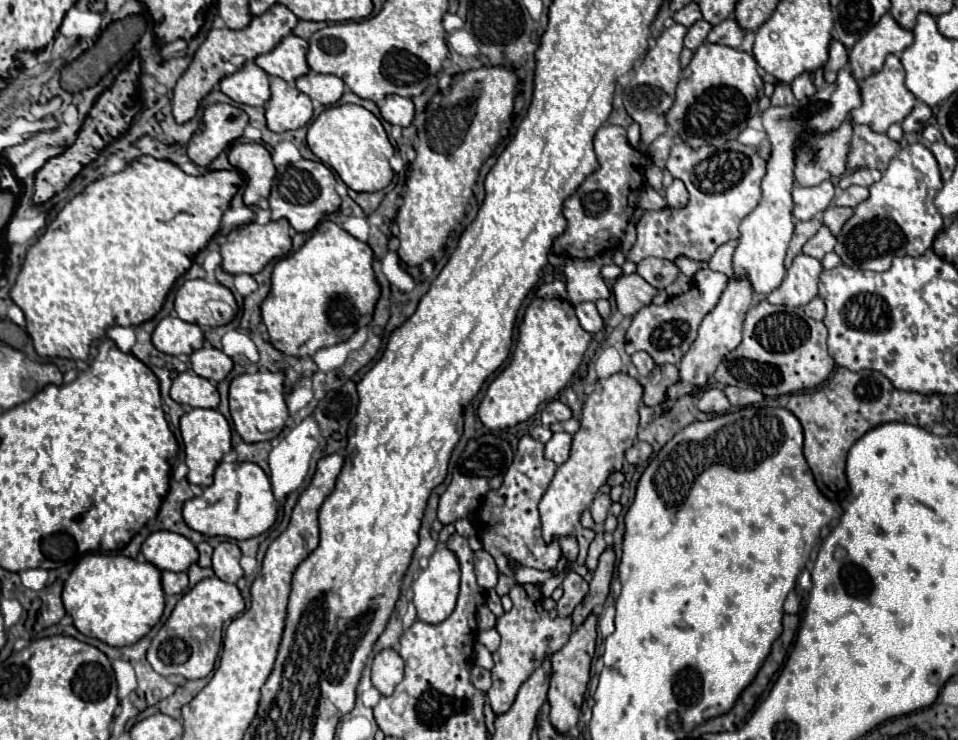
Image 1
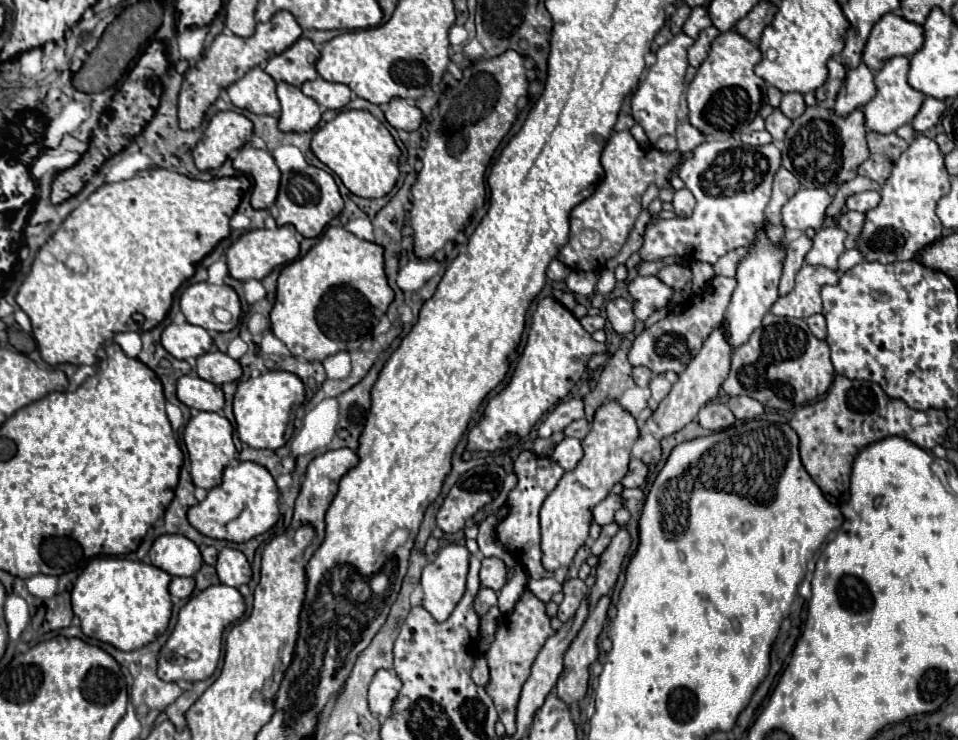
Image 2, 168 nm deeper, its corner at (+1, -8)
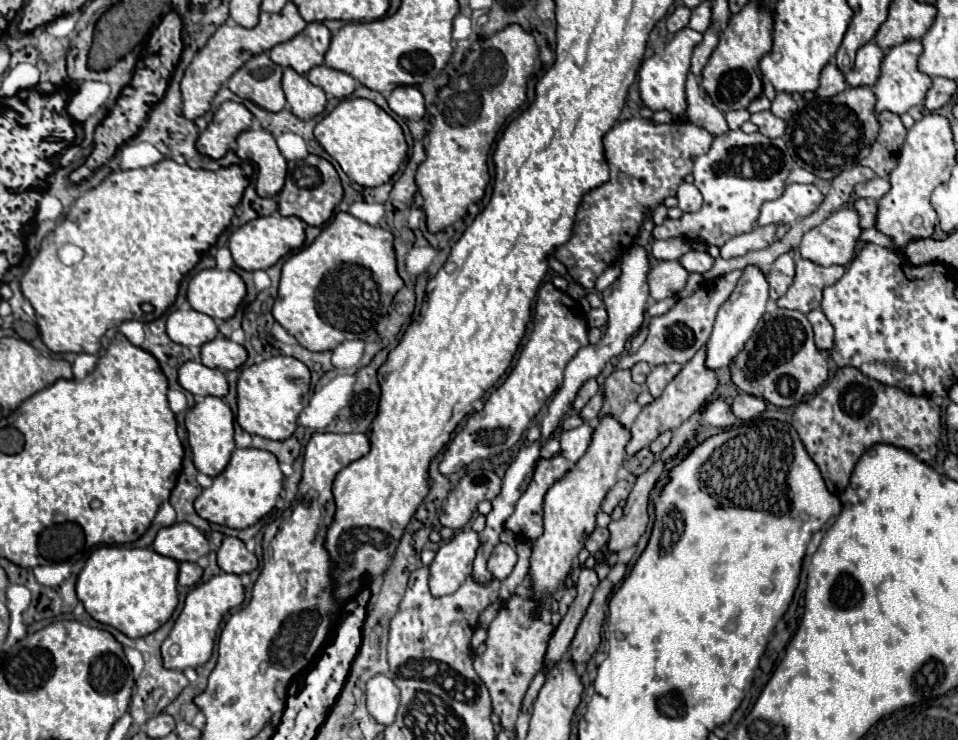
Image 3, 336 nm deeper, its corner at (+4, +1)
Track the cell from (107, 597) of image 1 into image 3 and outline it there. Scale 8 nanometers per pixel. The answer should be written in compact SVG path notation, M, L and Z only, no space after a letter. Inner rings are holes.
M128 545L96 547L78 574L76 592L86 612L108 626L118 628L130 638L158 630L178 606L178 562L152 548Z

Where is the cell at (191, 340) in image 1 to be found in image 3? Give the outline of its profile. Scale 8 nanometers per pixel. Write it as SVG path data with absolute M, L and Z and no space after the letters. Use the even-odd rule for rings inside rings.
M174 310L166 322L168 336L182 346L202 346L218 336L216 322L196 310Z

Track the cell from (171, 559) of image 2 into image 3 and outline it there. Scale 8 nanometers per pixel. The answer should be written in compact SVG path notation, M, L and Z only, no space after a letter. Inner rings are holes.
M176 522L160 528L154 540L154 550L178 562L198 562L210 552L210 542L196 526L188 522Z

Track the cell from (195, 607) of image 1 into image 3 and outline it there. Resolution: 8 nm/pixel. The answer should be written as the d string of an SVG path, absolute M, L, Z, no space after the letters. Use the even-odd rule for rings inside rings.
M220 572L214 578L210 578L204 584L198 584L188 596L184 610L180 612L172 632L162 644L162 656L164 666L170 670L186 670L186 668L198 668L206 664L212 656L212 648L215 645L215 638L223 621L224 614L232 608L240 606L244 600L244 588L238 574L226 574Z

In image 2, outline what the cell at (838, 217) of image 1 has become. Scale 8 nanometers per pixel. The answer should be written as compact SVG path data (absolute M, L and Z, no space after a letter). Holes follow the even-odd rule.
M845 211L841 213L837 219L835 219L837 227L843 229L847 233L847 239L845 239L845 247L847 249L853 249L855 247L855 239L859 237L859 231L863 227L863 213L857 213L857 211Z

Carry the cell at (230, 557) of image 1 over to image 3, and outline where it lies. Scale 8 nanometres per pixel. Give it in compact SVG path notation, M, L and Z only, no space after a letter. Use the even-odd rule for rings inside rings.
M224 538L218 550L218 566L230 574L244 574L258 568L258 558L246 550L240 538Z

